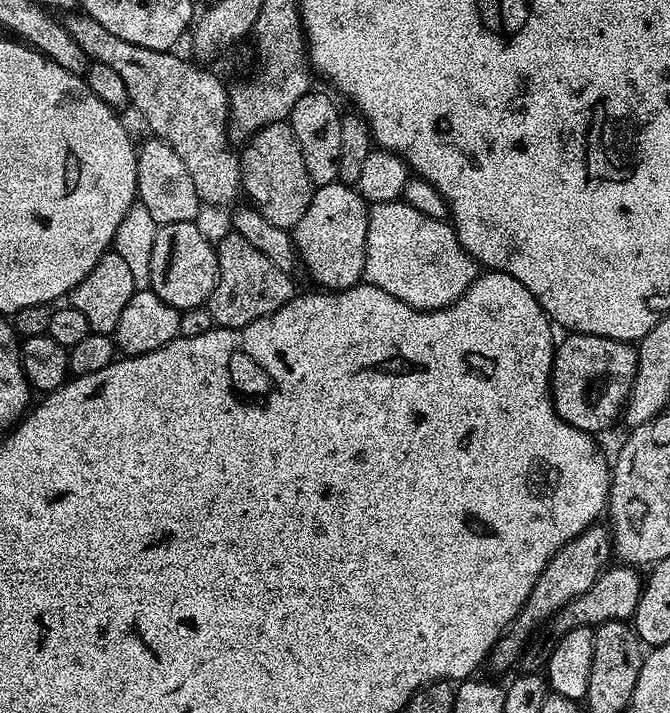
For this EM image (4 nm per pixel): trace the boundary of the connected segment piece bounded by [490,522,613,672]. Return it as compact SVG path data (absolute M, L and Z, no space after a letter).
M600 522L593 524L592 527L575 536L570 542L566 542L566 546L562 546L556 551L542 570L534 590L526 598L522 610L516 615L514 630L501 636L499 642L492 648L490 664L493 664L500 672L506 671L519 658L520 651L524 648L524 639L539 624L547 625L552 617L561 608L567 608L574 598L578 598L586 590L590 590L590 586L604 571L612 555L612 533Z

